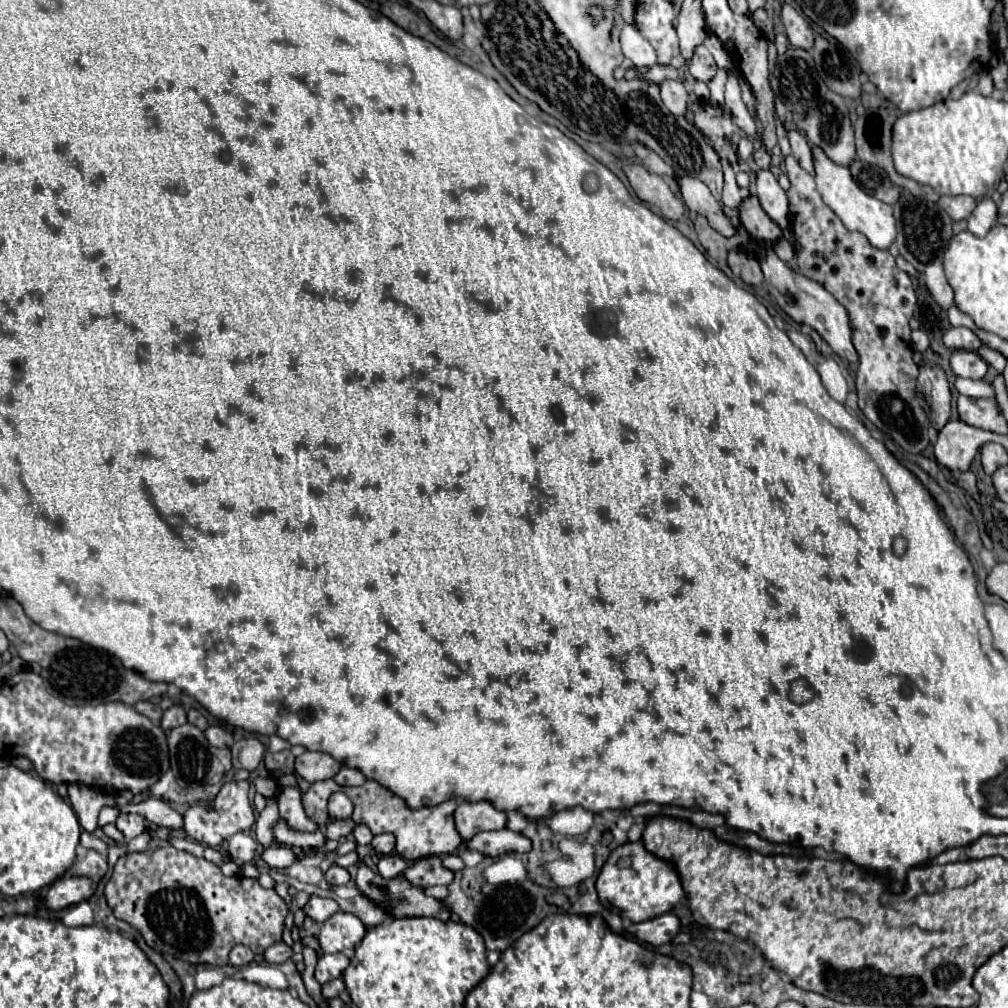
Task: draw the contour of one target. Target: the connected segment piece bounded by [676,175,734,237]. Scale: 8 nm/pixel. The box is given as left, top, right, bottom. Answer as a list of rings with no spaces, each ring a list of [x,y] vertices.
[[[680,175],[680,177],[676,177],[676,183],[678,183],[682,199],[690,211],[704,215],[718,233],[722,233],[726,237],[734,235],[734,227],[732,227],[730,219],[722,213],[720,203],[712,197],[710,189],[700,179]]]

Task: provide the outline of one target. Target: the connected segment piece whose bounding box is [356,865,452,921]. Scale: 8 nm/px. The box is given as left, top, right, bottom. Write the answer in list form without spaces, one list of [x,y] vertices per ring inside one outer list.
[[[360,865],[358,875],[356,875],[356,885],[358,885],[360,895],[370,899],[376,907],[380,907],[392,919],[400,919],[400,917],[436,917],[440,921],[448,921],[452,917],[452,909],[442,899],[426,895],[422,887],[412,885],[404,875],[384,879],[384,877],[380,877],[380,873],[372,871],[370,867]]]

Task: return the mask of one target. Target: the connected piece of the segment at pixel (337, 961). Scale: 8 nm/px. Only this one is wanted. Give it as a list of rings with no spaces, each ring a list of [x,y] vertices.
[[[334,953],[334,955],[320,955],[318,965],[316,965],[316,979],[318,983],[326,983],[332,979],[338,979],[344,969],[348,967],[348,957],[344,953]]]

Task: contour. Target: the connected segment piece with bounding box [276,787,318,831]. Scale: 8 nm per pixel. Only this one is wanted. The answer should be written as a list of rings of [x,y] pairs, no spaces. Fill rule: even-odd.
[[[278,787],[276,791],[280,817],[294,831],[316,831],[318,825],[304,817],[304,809],[300,803],[300,791],[296,787]]]

